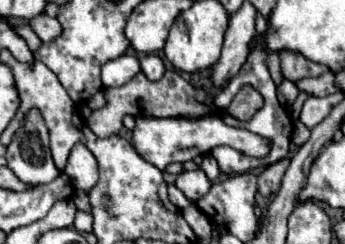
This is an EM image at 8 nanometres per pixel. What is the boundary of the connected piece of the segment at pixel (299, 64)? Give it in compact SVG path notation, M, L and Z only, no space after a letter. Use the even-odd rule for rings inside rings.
M280 52L280 60L282 60L282 74L286 80L290 82L298 82L302 78L310 78L310 76L322 76L324 72L328 72L326 66L316 64L306 60L304 56L296 54L296 52Z

